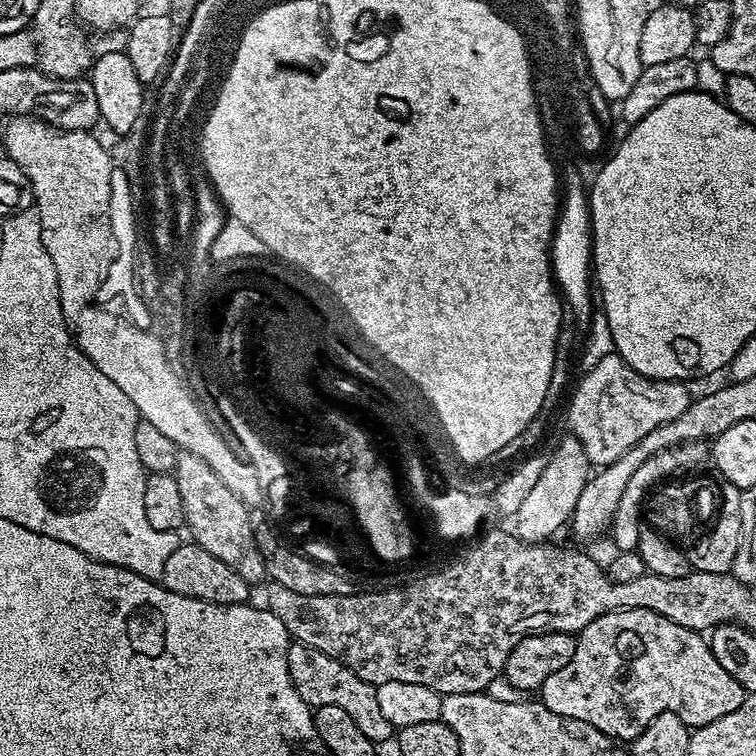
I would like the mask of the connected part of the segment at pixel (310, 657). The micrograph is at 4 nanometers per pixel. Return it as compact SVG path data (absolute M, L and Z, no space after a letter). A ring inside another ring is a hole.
M295 642L288 645L288 669L290 670L290 682L294 690L298 690L298 698L306 702L309 708L315 710L322 706L339 706L346 710L350 718L377 746L384 746L384 743L391 741L394 736L394 729L386 717L382 715L382 709L378 707L377 685L366 682L354 674L354 670L347 668L342 662L330 658L330 654L322 654L322 650L314 650L305 644Z

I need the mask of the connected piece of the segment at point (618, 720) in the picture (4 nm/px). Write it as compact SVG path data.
M650 610L607 612L602 618L594 618L576 636L574 658L562 670L550 674L538 690L540 703L554 710L554 714L590 722L590 726L620 742L636 740L652 719L663 712L678 714L689 729L701 728L722 718L722 714L730 714L730 710L738 710L745 695L742 685L722 668L701 633L678 626L678 622L670 622L670 618L662 618L662 614Z

